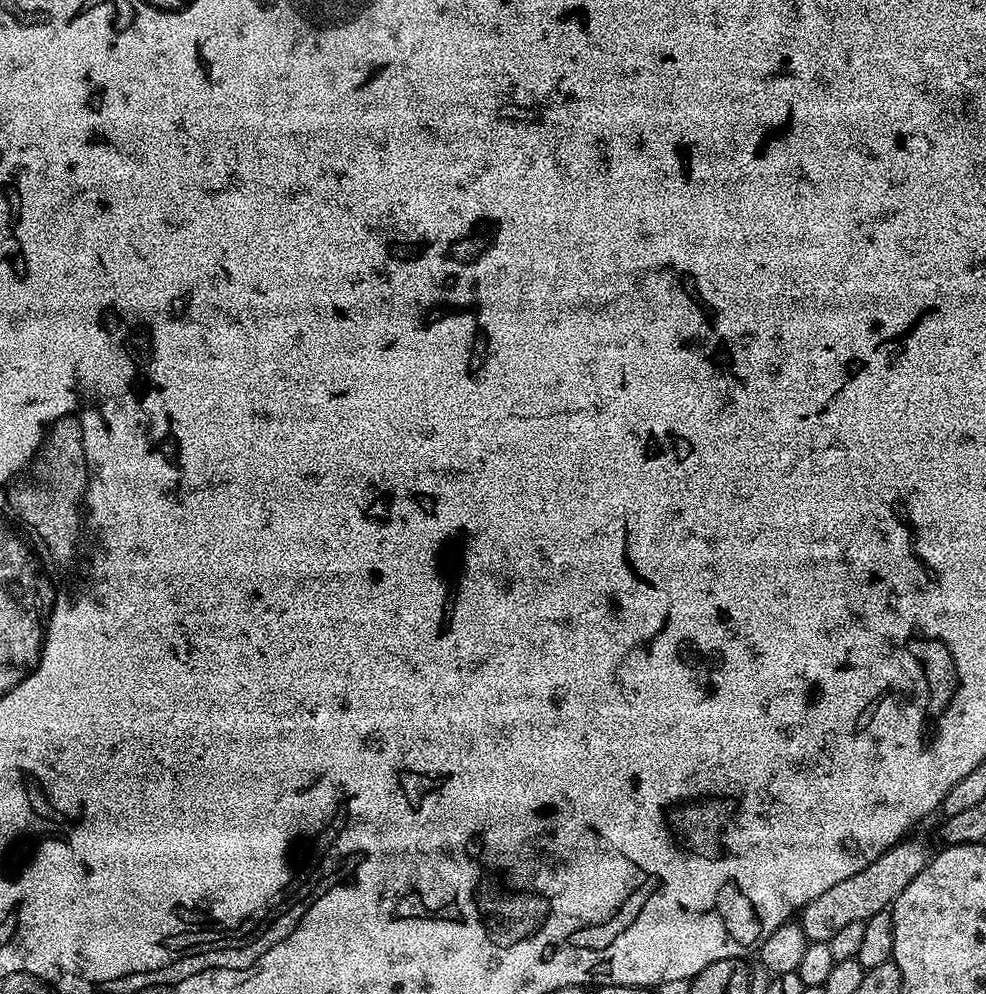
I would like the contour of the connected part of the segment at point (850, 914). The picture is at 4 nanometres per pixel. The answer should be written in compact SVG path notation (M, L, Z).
M912 839L901 840L889 852L883 852L877 860L870 862L866 870L858 870L858 874L846 878L846 882L838 882L838 886L830 886L826 894L818 894L814 902L800 909L798 923L808 941L827 942L830 938L834 938L834 934L838 934L838 930L843 930L849 922L865 921L874 914L889 911L898 894L902 894L902 890L906 890L906 886L910 886L910 882L914 882L918 874L922 874L922 870L930 859L927 846L920 840Z

